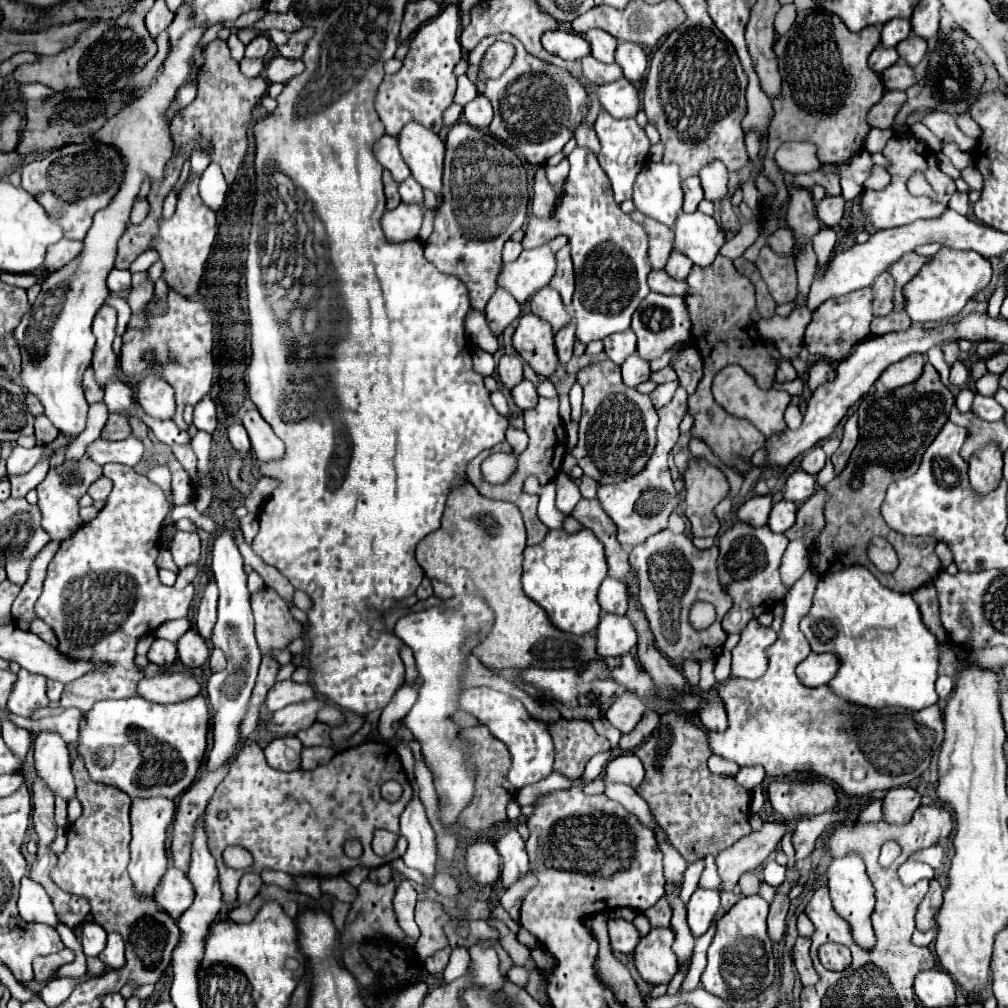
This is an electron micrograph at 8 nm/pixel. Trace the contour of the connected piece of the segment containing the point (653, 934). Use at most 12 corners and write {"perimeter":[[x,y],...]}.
{"perimeter":[[652,928],[634,950],[640,976],[656,986],[678,970],[674,930]]}

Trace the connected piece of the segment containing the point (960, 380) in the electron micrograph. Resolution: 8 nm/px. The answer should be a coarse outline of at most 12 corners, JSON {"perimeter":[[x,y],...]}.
{"perimeter":[[960,360],[952,364],[950,382],[964,386],[970,378],[970,370]]}

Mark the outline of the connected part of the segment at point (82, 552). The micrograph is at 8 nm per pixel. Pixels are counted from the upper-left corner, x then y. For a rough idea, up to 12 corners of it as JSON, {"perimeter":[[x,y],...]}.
{"perimeter":[[122,464],[48,564],[36,616],[96,662],[60,706],[130,698],[138,640],[188,616],[158,580],[170,504]]}

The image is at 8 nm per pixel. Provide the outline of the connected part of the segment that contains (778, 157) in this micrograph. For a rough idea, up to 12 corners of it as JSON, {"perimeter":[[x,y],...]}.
{"perimeter":[[784,142],[774,160],[788,174],[820,168],[816,146]]}

